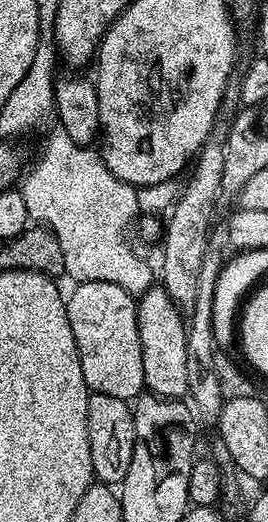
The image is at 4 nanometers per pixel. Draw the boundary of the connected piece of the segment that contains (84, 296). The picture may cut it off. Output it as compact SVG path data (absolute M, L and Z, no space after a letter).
M107 281L78 283L73 289L73 292L68 292L65 308L71 321L71 333L75 333L83 381L90 392L98 395L136 400L146 390L143 349L137 324L137 299L119 285Z

